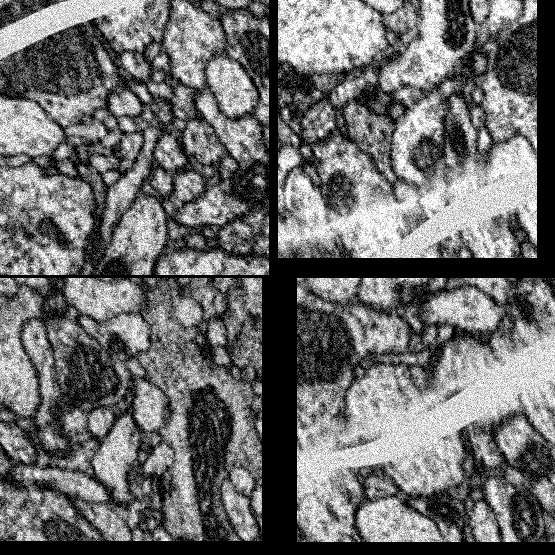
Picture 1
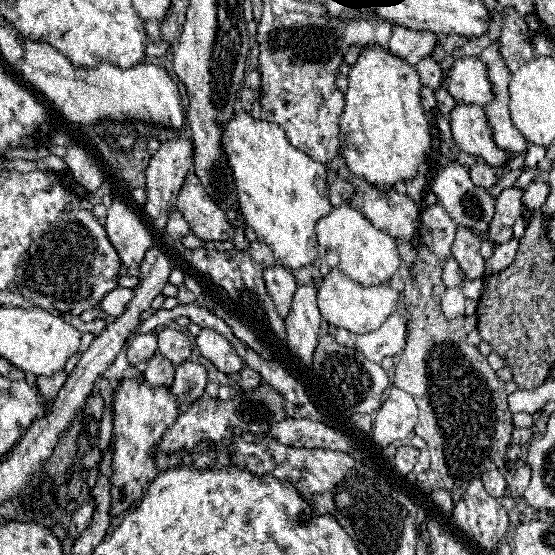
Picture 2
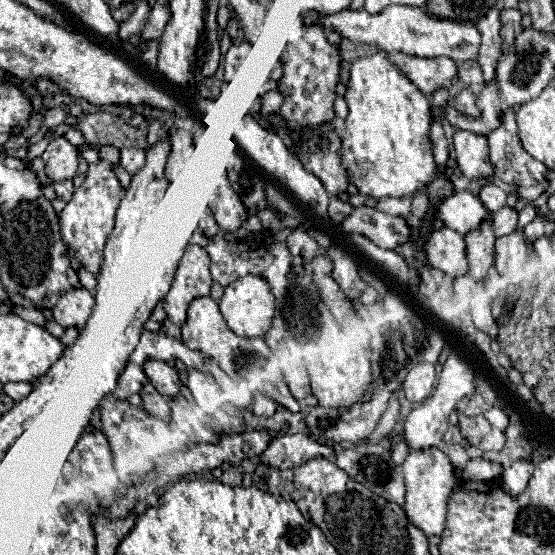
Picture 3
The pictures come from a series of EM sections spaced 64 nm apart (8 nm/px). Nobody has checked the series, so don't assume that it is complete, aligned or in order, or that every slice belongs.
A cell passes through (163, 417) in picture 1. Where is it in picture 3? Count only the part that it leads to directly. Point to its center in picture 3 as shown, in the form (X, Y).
(428, 423)

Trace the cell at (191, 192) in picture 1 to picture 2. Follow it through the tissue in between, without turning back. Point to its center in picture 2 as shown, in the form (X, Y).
(191, 383)

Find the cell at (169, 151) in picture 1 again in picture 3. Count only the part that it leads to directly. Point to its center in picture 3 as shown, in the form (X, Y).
(165, 378)

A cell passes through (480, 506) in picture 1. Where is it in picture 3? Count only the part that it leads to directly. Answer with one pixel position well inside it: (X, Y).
(446, 250)

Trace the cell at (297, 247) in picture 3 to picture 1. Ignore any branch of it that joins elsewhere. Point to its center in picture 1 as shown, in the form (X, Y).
(530, 253)

